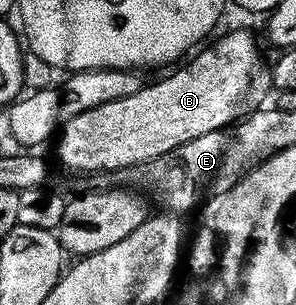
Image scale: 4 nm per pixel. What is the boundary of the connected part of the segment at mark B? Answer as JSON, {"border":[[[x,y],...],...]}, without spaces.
{"border":[[[233,29],[223,34],[218,41],[212,41],[169,71],[174,73],[158,81],[150,80],[139,91],[135,91],[135,95],[127,95],[127,99],[115,99],[115,103],[103,103],[103,107],[91,107],[91,111],[75,115],[75,119],[62,125],[56,134],[58,159],[73,173],[105,173],[108,169],[129,169],[132,165],[144,167],[157,157],[175,151],[175,147],[183,143],[199,139],[199,135],[207,135],[207,131],[224,129],[262,108],[268,102],[265,100],[269,93],[271,97],[273,71],[267,61],[265,65],[265,57],[256,39],[245,29]]]}

